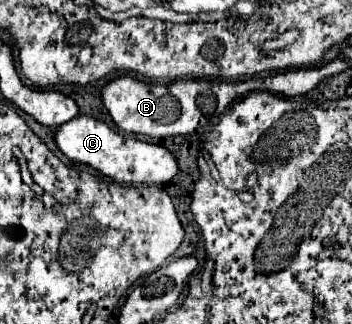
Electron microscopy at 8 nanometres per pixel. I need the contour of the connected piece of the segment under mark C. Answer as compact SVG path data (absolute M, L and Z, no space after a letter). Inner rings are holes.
M76 116L70 122L58 126L54 132L54 140L62 154L72 162L88 164L104 176L110 176L112 180L122 184L162 186L170 182L178 172L174 156L164 146L142 142L136 138L124 138L122 134L108 128L104 122L94 120L90 116Z

